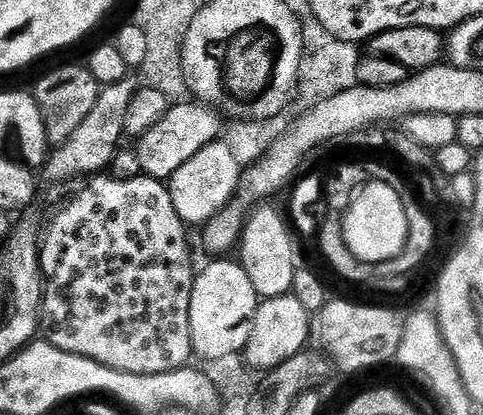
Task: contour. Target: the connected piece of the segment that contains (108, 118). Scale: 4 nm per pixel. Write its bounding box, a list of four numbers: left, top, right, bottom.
[47,76,139,177]

